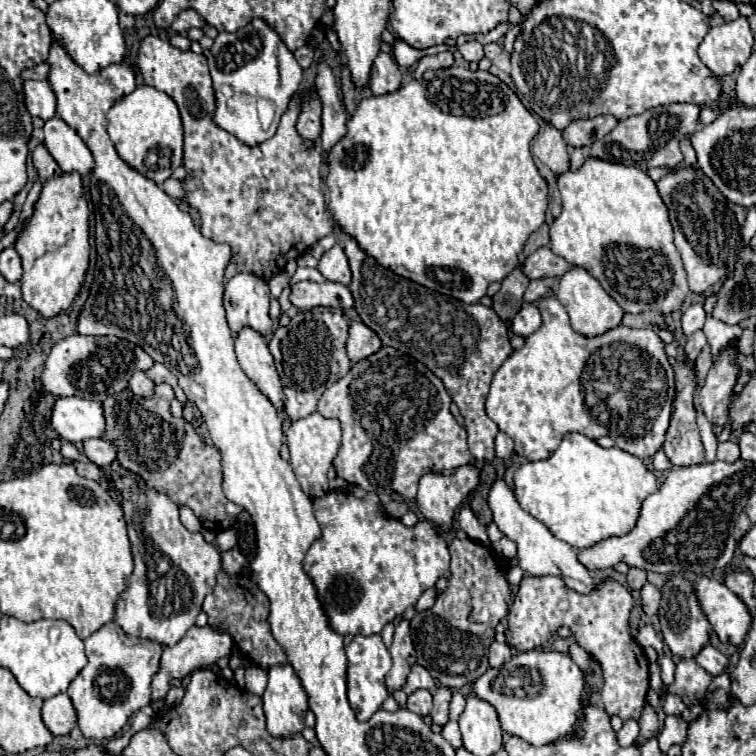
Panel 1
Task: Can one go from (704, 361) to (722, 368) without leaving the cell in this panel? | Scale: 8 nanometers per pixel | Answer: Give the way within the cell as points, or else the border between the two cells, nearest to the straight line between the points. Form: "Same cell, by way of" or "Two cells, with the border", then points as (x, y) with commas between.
Two cells, with the border (697, 388), (701, 388), (701, 386), (705, 384), (707, 374), (709, 374), (709, 370), (713, 365), (714, 359)

